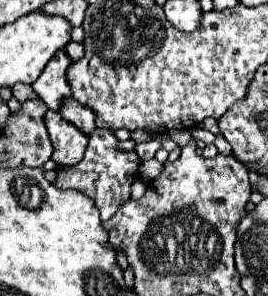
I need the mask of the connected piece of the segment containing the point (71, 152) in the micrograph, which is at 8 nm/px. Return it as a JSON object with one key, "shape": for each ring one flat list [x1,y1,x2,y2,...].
{"shape":[[54,110,46,112,44,122,46,122,48,134,50,134,52,146,54,146,52,160,56,164,66,164,66,166,78,164,88,146,88,136,84,136,84,132,80,132,74,124,68,124]]}

